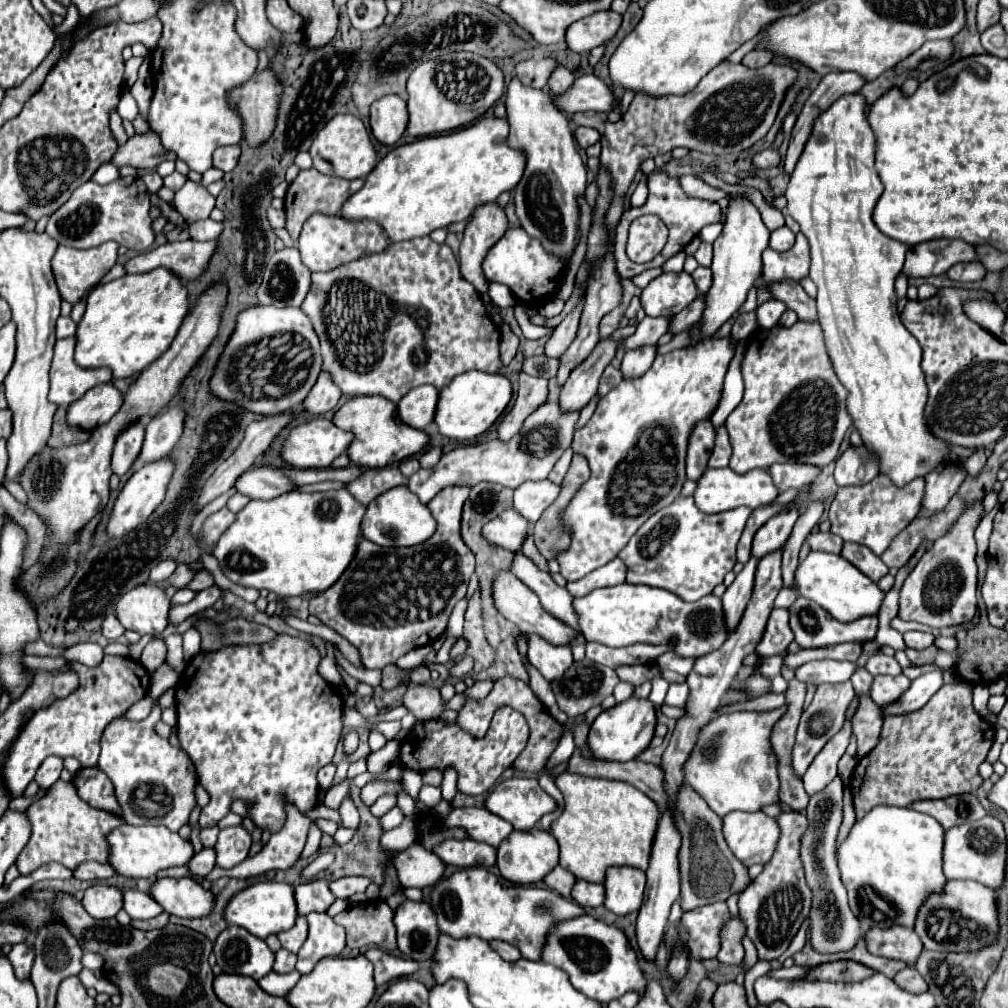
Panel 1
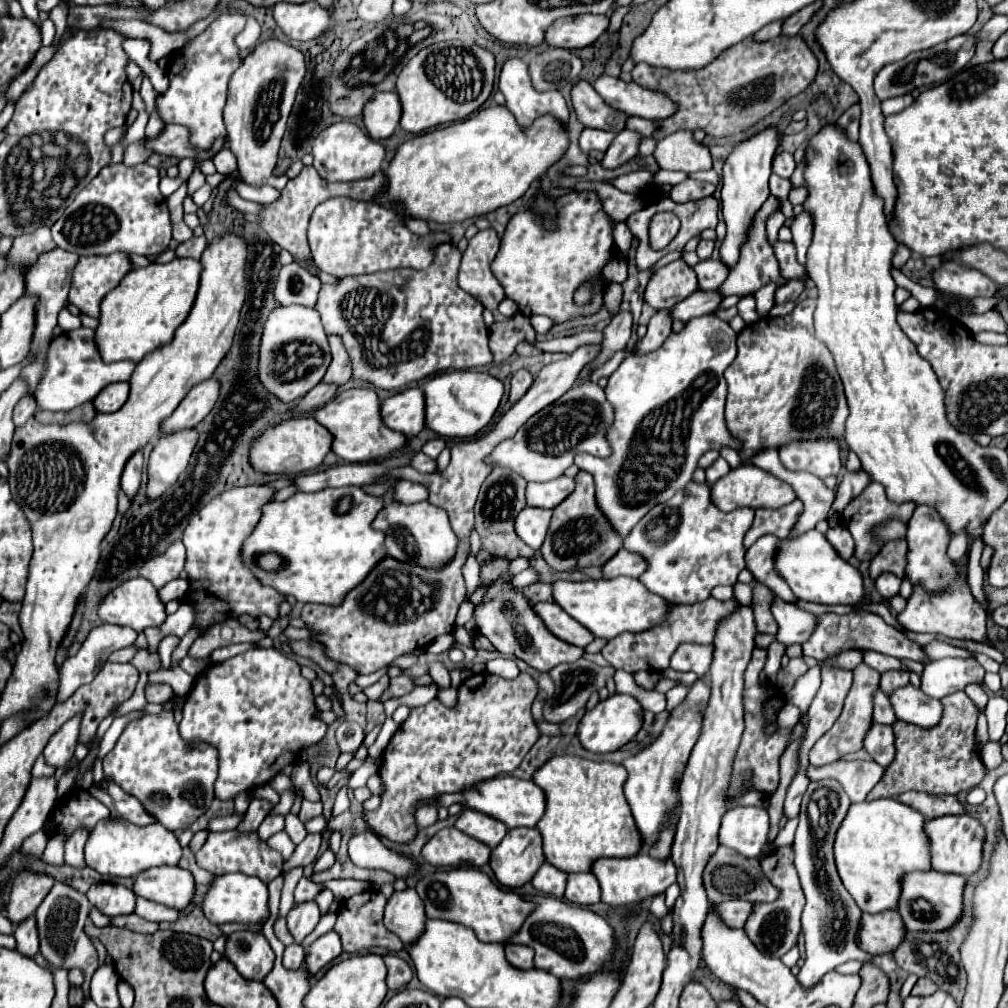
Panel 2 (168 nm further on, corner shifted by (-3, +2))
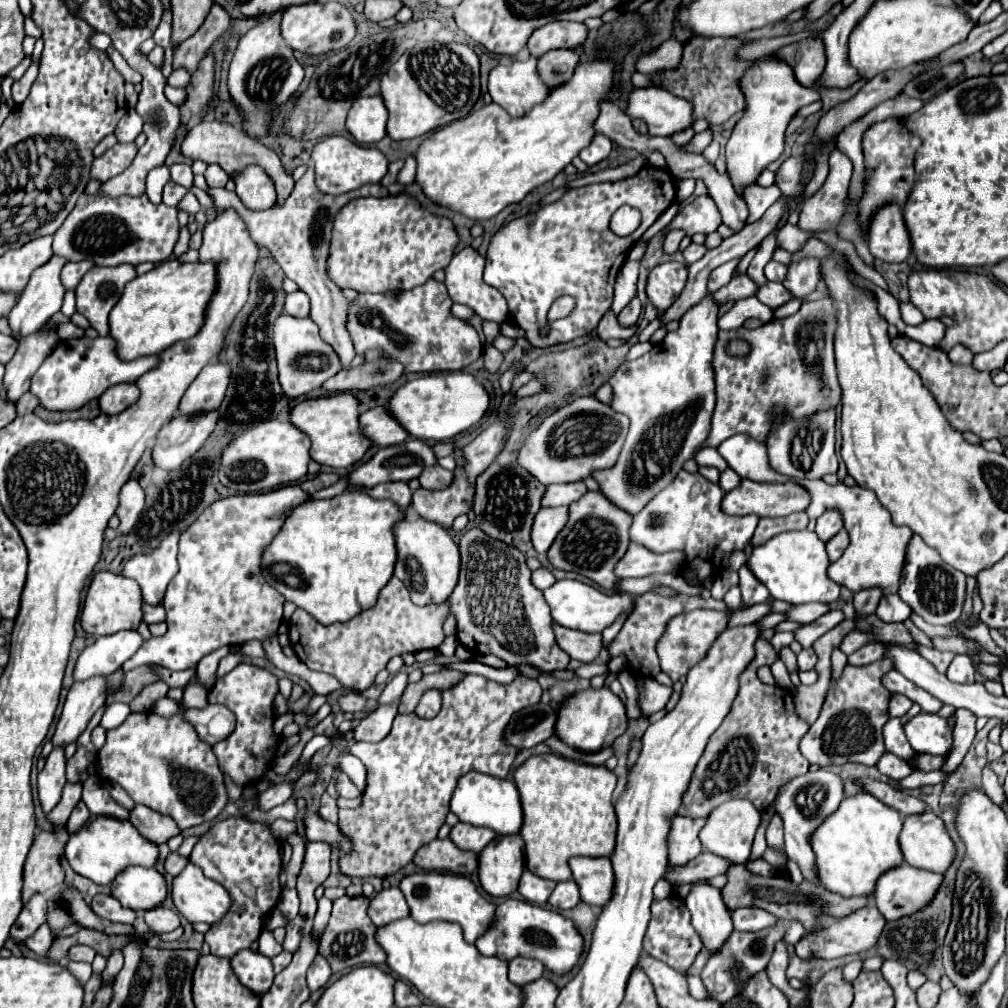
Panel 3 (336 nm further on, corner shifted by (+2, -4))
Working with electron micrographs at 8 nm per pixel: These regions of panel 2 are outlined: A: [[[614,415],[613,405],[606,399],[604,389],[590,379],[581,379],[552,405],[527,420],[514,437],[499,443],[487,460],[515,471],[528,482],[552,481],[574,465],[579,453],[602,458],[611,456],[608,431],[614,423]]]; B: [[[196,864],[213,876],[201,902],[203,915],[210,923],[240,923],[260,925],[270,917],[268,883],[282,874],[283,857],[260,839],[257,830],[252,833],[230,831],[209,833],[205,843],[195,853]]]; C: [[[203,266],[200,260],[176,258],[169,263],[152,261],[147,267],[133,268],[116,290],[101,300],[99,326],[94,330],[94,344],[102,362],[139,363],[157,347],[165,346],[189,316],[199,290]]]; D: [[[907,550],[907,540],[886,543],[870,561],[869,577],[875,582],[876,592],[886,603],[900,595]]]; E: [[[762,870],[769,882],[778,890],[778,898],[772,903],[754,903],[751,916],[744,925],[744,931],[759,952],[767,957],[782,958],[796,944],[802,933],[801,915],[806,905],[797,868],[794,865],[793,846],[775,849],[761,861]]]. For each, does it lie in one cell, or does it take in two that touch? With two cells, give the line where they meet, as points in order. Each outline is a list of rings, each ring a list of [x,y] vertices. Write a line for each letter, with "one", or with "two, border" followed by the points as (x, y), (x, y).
A: one
B: two, border (214, 876), (216, 874), (239, 871), (243, 874), (254, 875), (266, 884)
C: one
D: two, border (900, 578), (894, 574), (884, 572), (875, 582)
E: one

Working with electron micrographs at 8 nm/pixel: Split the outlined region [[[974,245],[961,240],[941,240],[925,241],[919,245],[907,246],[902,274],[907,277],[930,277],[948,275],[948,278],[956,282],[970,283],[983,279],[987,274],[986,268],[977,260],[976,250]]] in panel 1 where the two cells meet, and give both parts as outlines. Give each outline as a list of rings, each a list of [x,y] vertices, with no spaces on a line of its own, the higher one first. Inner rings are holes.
[[[961,240],[925,241],[907,246],[902,274],[907,277],[930,277],[946,274],[957,263],[977,260],[974,245]]]
[[[979,260],[968,263],[957,263],[950,267],[947,272],[948,278],[964,284],[979,281],[983,279],[986,274],[987,270],[980,264]]]

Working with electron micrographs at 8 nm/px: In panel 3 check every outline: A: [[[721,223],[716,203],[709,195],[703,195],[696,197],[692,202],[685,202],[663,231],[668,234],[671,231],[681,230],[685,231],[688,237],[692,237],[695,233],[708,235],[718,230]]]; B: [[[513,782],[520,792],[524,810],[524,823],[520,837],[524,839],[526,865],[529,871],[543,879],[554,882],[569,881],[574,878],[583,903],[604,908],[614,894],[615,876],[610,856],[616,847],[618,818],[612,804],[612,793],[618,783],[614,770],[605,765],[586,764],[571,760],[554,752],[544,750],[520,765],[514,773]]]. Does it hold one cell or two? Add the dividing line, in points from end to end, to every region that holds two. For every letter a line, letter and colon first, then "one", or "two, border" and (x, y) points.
A: one
B: two, border (608, 858), (606, 856), (572, 856), (567, 862), (568, 869), (573, 877)

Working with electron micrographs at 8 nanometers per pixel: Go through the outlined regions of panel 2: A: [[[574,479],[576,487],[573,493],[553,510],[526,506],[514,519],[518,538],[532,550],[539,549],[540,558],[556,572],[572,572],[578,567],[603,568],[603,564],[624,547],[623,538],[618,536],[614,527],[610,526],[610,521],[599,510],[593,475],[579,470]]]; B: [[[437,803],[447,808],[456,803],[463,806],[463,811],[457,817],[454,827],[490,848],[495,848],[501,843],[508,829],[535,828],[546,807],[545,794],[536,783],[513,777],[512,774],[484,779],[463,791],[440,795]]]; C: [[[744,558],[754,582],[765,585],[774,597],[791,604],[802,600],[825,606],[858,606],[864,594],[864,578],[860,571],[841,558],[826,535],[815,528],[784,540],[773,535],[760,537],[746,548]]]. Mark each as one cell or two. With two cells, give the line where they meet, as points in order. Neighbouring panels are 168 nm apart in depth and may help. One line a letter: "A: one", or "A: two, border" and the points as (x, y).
A: two, border (552, 510), (547, 530), (540, 550)
B: two, border (463, 810), (478, 810), (494, 818), (496, 817), (508, 828)
C: two, border (780, 540), (776, 545), (774, 553), (774, 570), (799, 600)

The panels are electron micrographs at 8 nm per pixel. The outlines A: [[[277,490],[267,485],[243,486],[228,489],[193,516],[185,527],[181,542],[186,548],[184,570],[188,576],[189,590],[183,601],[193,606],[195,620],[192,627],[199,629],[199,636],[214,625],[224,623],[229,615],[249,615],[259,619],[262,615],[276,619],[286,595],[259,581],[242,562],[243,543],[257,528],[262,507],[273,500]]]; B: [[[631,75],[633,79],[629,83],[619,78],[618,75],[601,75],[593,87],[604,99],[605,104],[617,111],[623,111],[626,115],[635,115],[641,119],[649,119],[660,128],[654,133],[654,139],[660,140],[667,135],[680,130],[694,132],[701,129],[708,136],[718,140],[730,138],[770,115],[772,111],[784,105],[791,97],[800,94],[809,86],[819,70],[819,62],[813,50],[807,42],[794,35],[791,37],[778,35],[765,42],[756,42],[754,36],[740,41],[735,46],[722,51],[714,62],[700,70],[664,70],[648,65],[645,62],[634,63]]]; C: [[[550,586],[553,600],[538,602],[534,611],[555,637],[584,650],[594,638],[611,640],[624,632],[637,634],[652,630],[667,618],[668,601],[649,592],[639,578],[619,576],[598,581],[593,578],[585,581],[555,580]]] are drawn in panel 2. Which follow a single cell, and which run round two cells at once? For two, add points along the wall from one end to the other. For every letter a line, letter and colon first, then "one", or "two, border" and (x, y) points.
A: one
B: two, border (632, 80), (645, 87), (661, 90), (676, 104), (677, 109), (671, 115), (655, 122)
C: two, border (552, 601), (573, 619), (594, 637)

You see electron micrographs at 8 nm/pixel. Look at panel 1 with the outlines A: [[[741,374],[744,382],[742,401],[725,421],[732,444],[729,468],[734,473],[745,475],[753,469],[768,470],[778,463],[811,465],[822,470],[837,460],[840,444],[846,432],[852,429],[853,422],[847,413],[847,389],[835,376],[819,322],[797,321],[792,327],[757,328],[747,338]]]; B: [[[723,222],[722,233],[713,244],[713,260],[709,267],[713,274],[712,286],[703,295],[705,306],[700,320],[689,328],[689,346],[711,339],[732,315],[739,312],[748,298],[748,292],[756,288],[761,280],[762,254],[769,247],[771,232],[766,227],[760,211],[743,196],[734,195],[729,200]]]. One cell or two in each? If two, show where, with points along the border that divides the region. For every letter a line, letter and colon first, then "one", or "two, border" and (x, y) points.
A: one
B: one

